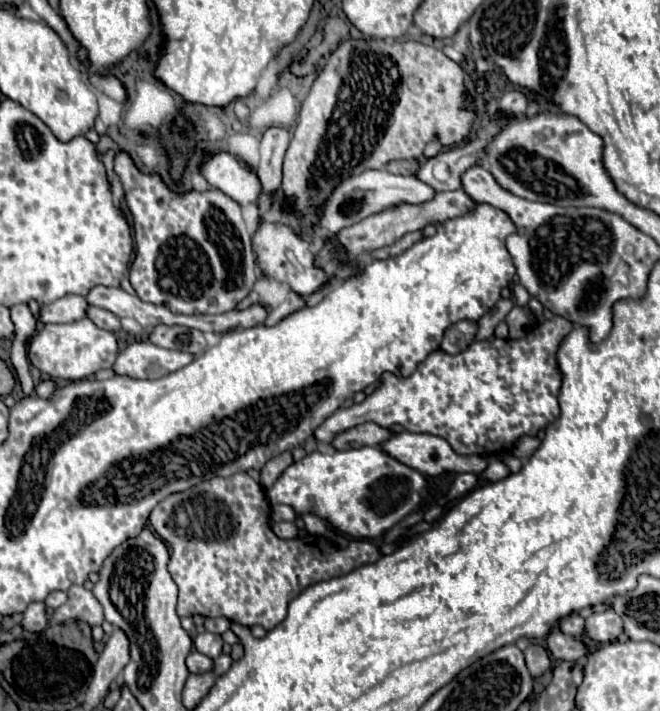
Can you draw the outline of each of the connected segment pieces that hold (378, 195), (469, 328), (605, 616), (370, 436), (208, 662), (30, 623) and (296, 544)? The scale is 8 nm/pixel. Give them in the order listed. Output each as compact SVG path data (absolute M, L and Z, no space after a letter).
M365 170L363 174L345 178L331 194L325 216L321 220L321 226L329 232L339 232L341 228L347 228L371 214L379 214L381 210L391 210L393 206L401 206L401 202L409 204L421 204L433 200L433 194L437 194L429 184L421 182L417 176L395 176L387 170Z
M463 320L463 322L453 324L445 332L445 336L443 336L441 352L445 352L445 354L459 354L461 350L467 350L467 346L475 338L475 330L477 330L477 324L475 322L469 322L469 320Z
M607 610L607 612L601 612L601 614L591 614L585 620L585 628L587 628L587 636L595 642L601 642L601 644L615 642L623 634L621 616L615 614L615 610Z
M365 422L365 424L359 424L339 434L333 440L333 446L337 450L349 450L349 448L361 448L361 446L381 446L381 442L389 438L389 434L393 434L389 428L377 426L375 422Z
M191 652L187 658L187 668L193 674L205 674L205 672L213 670L213 660L201 652Z
M33 602L29 604L29 608L23 614L23 626L31 632L45 632L47 628L47 608L45 602Z
M233 474L229 478L211 478L193 486L185 492L171 494L161 500L151 516L149 524L169 546L171 560L169 572L175 584L179 586L179 616L201 614L205 618L229 618L231 622L243 626L263 626L265 630L273 630L287 616L287 604L301 594L307 586L323 582L333 576L343 576L363 564L377 562L381 558L377 546L369 540L351 540L347 548L339 548L331 544L323 536L297 536L293 540L283 540L275 536L271 530L271 502L263 490L263 486L253 480L249 474Z

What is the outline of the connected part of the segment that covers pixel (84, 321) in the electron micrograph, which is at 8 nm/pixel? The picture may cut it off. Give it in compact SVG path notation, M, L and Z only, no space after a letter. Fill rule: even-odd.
M81 318L71 324L47 324L31 336L27 344L27 358L35 368L51 378L83 380L93 376L97 370L113 366L117 358L117 338L113 332L97 328L89 318Z

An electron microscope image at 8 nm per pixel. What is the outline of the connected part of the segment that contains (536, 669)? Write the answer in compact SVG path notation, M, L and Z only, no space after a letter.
M529 644L525 648L525 662L527 662L527 668L529 668L529 672L531 672L533 678L541 676L551 666L549 652L541 644Z

